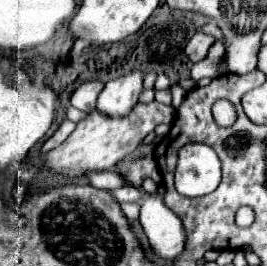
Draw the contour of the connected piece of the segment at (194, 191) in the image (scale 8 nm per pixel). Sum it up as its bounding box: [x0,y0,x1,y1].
[176,144,220,198]

